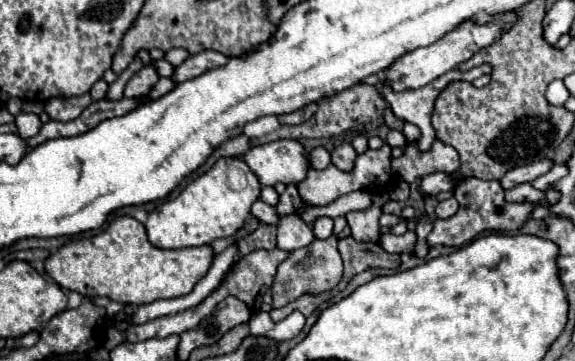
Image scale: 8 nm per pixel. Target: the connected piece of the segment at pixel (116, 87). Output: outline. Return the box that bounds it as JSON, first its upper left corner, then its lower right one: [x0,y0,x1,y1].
[106,57,142,101]

